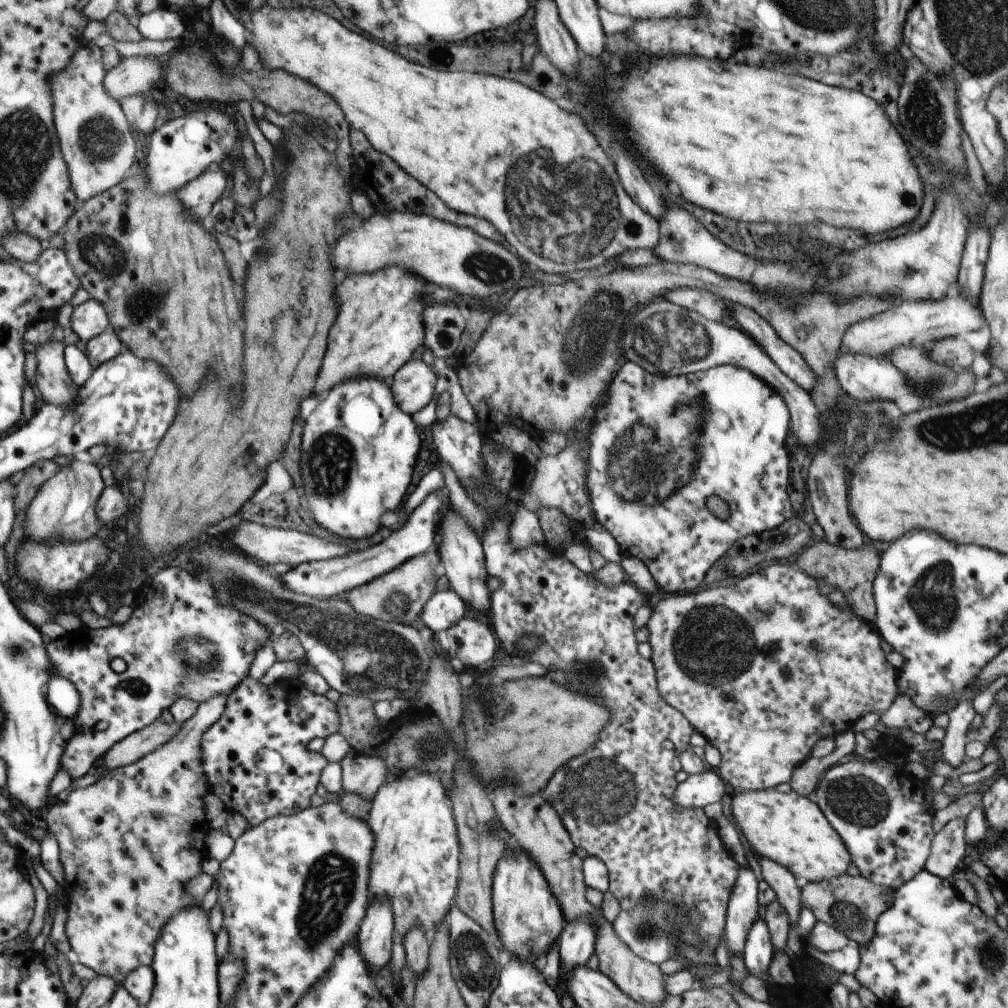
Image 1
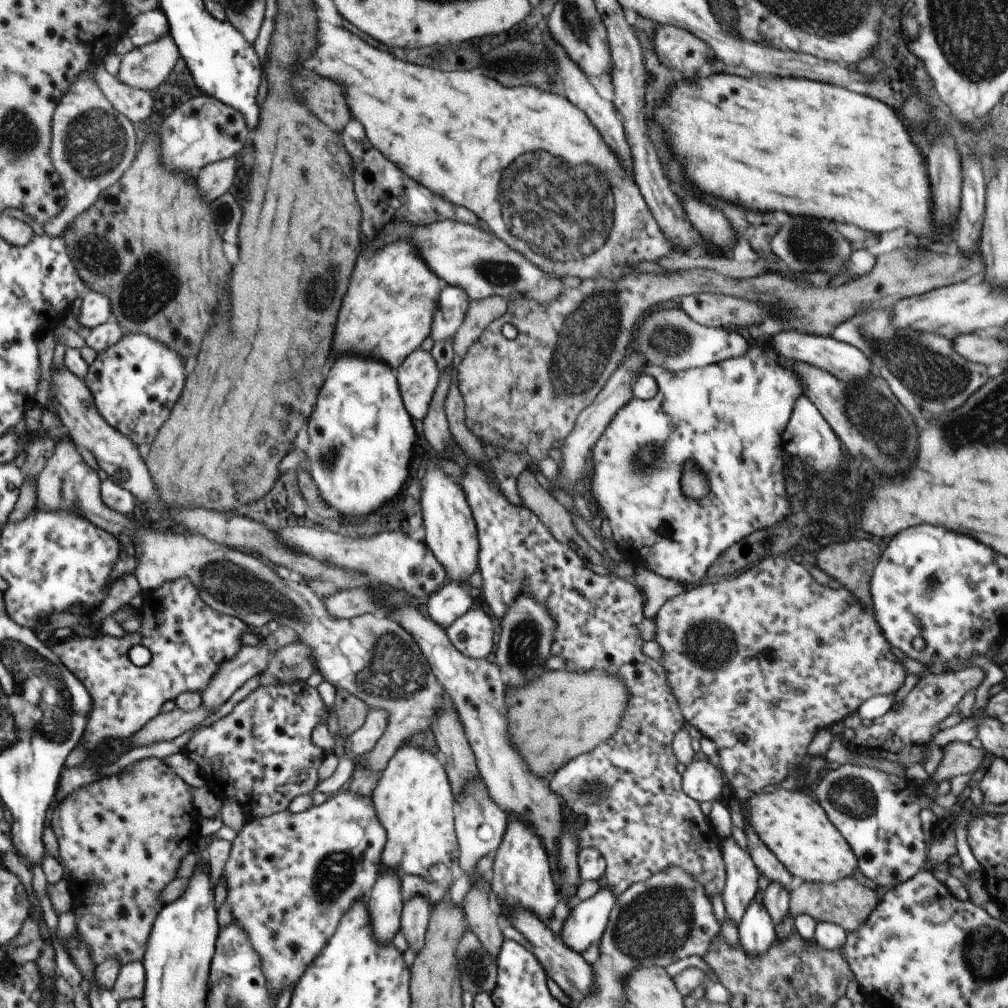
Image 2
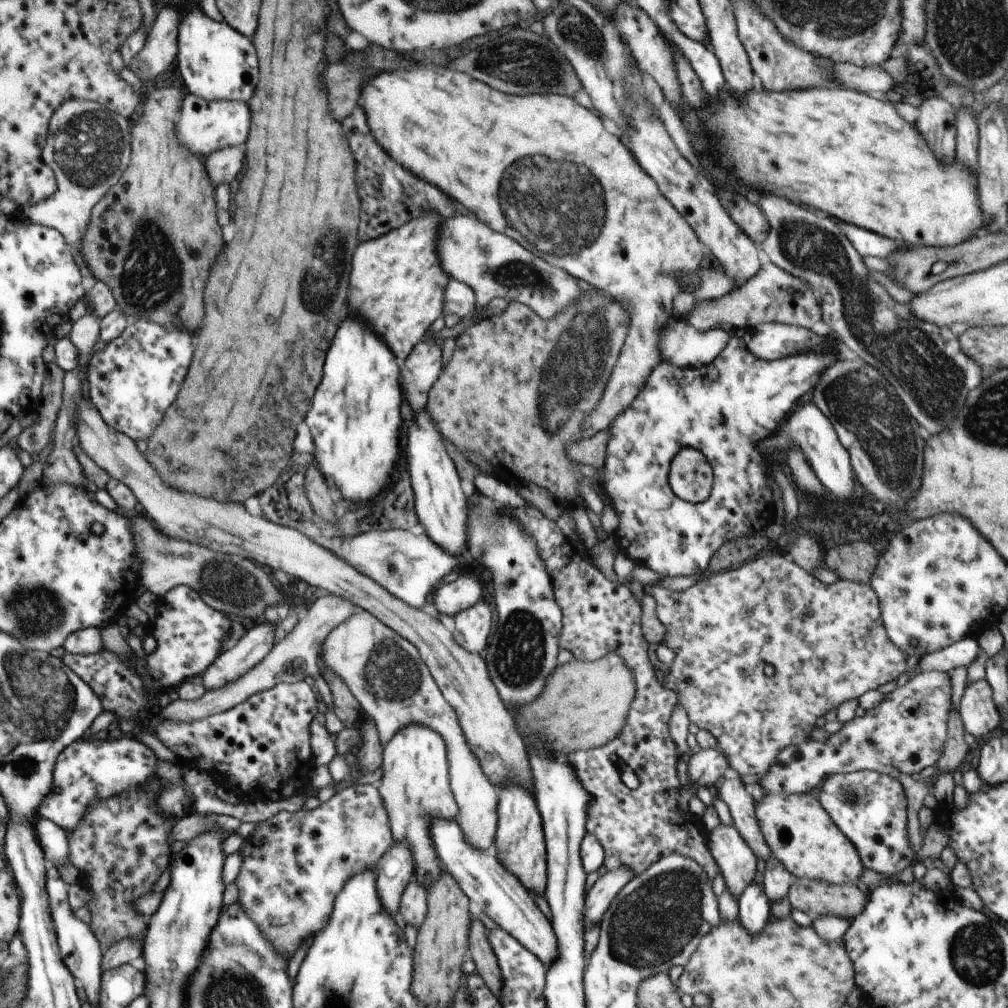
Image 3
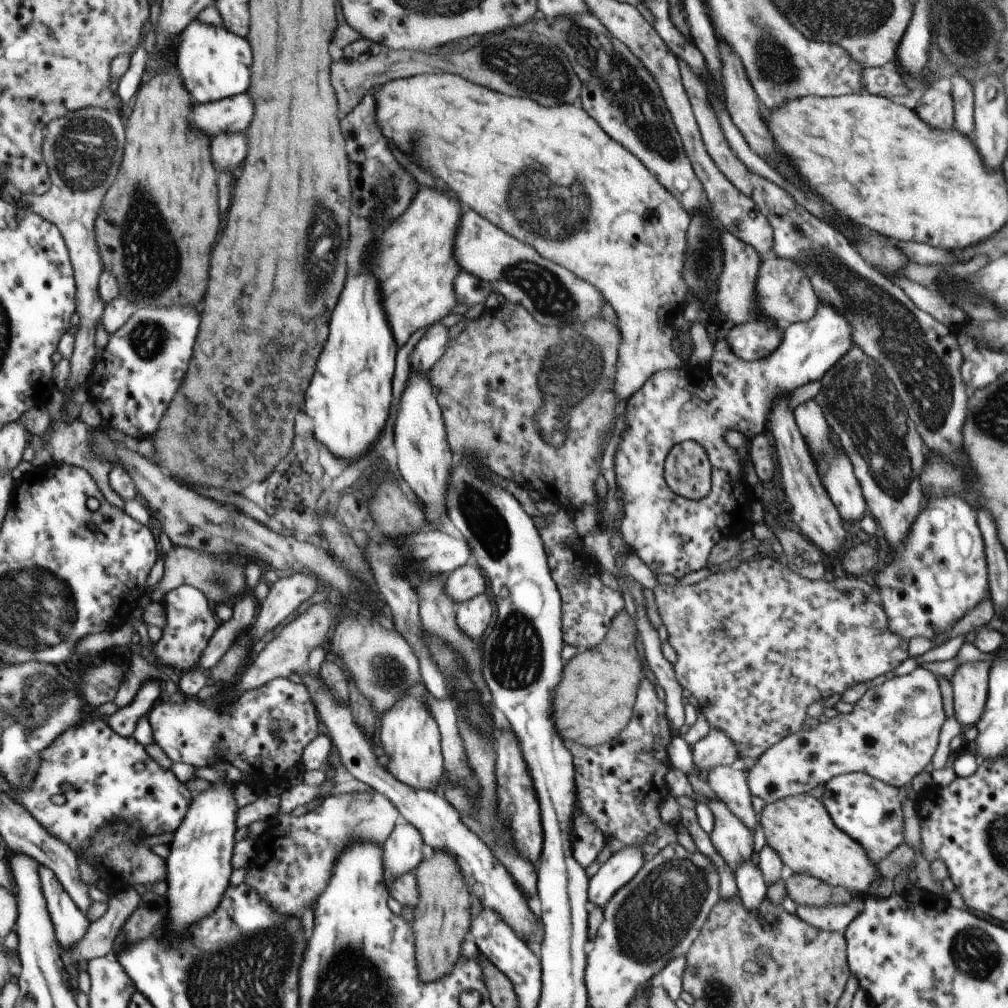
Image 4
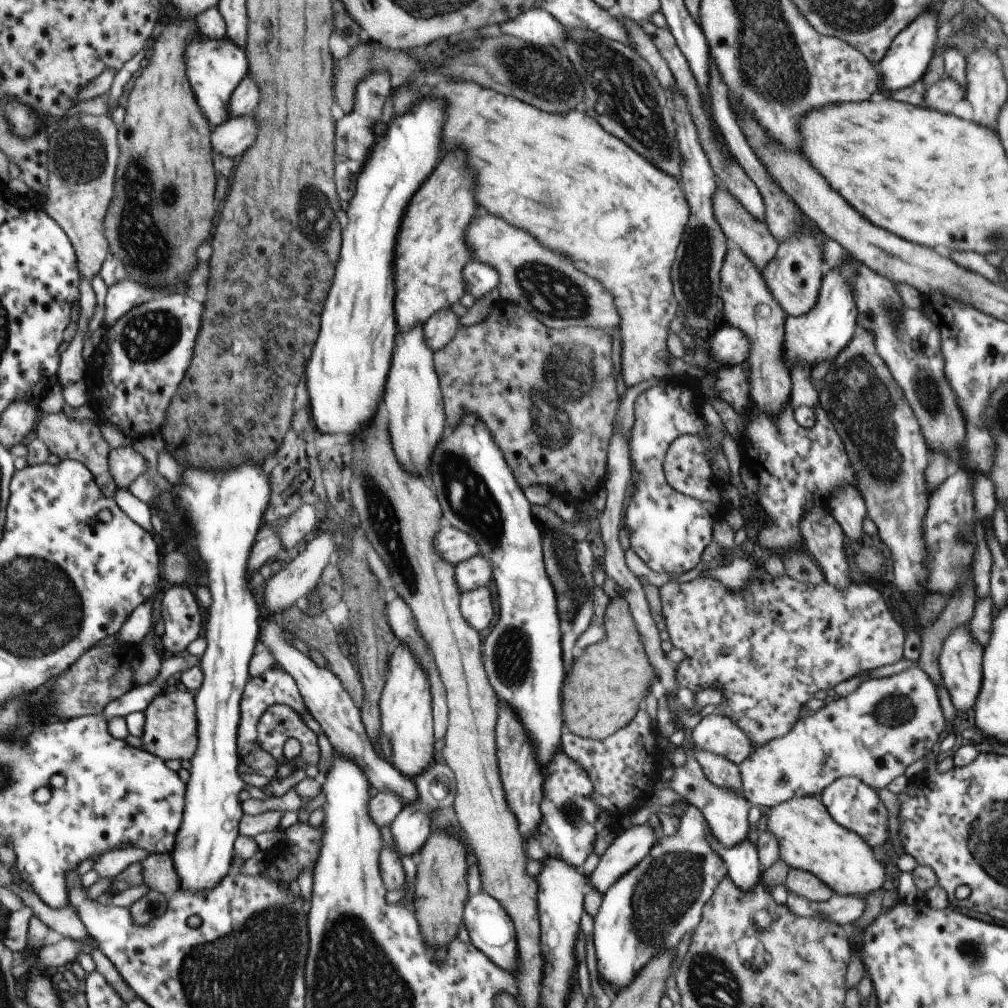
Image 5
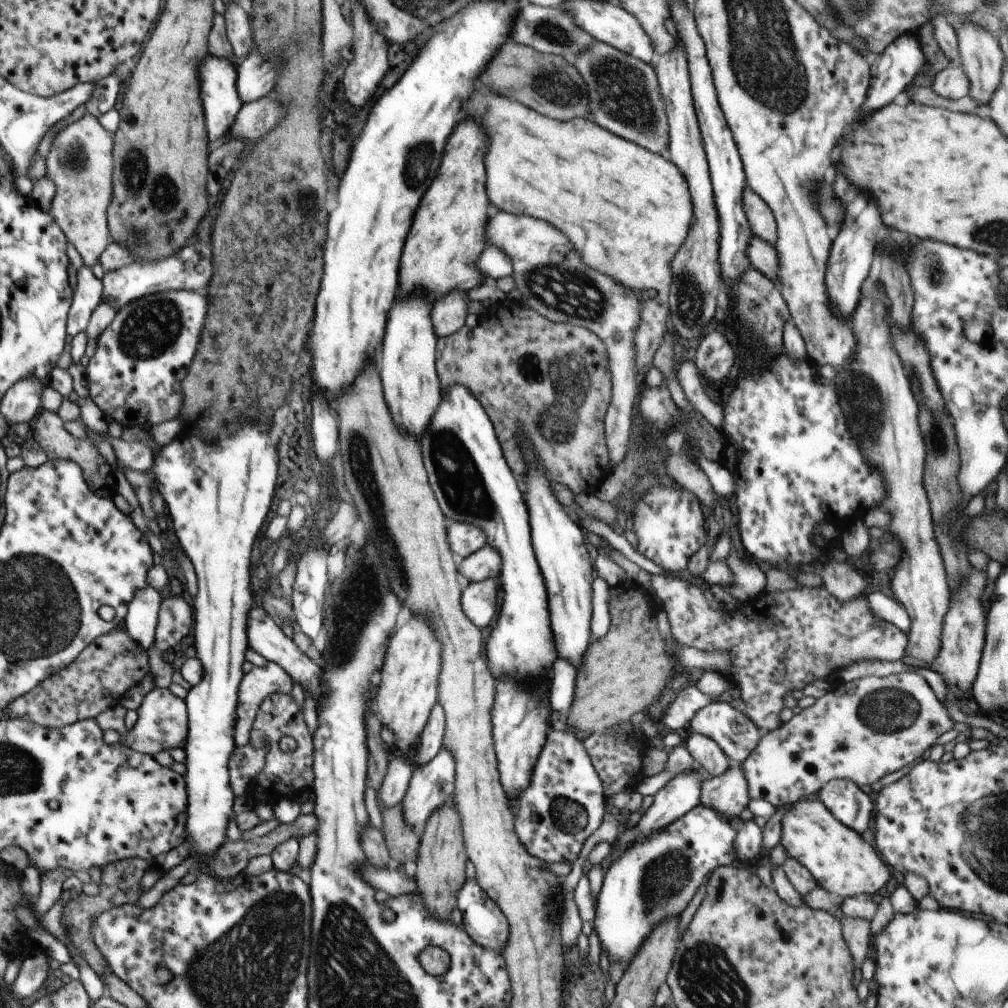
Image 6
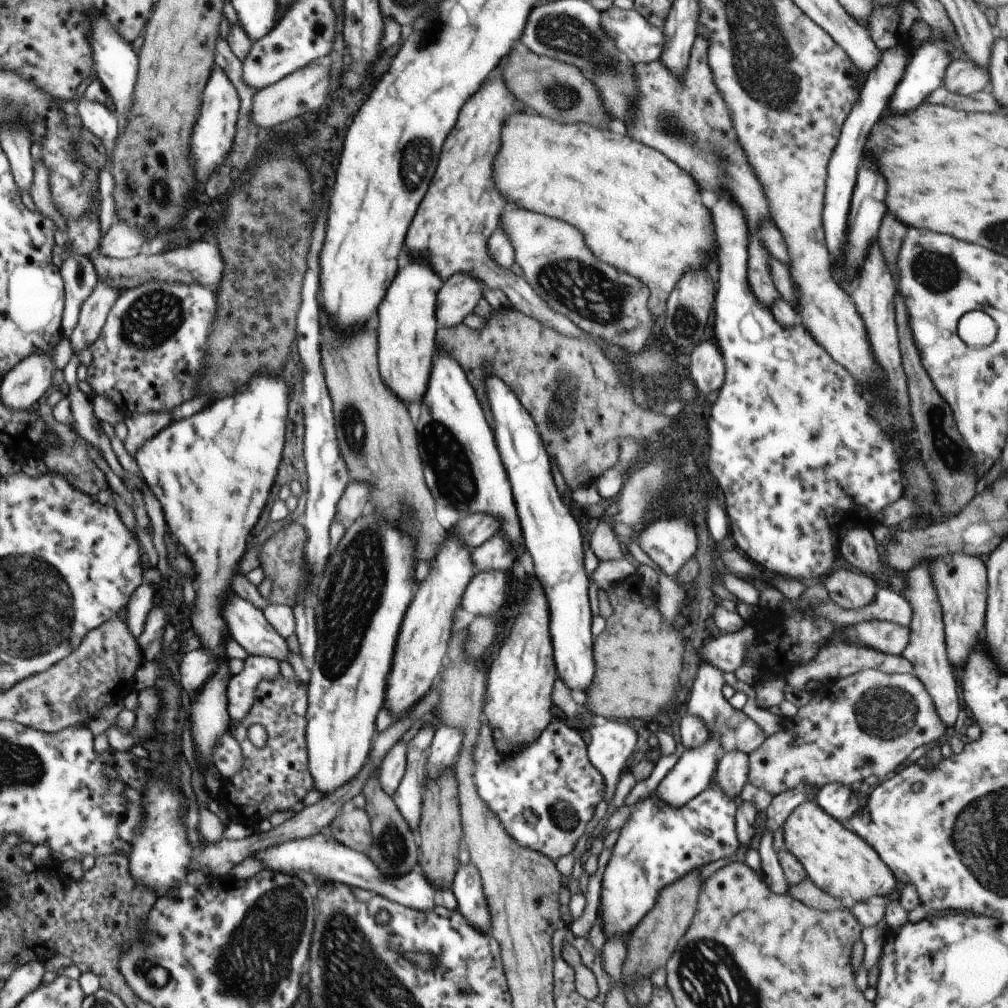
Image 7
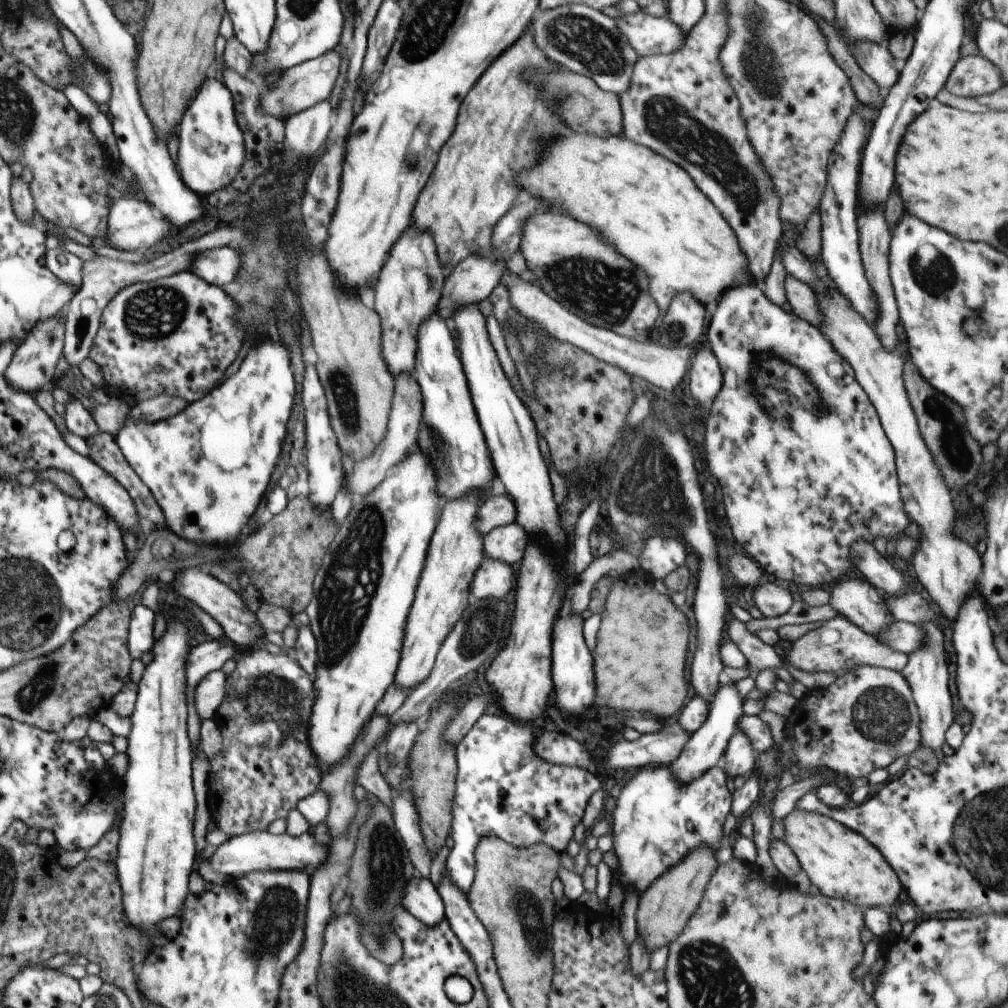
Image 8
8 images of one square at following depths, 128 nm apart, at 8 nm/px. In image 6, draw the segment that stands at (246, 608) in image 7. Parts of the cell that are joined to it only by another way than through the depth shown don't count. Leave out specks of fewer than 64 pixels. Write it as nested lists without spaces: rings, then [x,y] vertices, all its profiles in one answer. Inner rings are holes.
[[[254,605],[249,611],[247,616],[247,638],[248,645],[251,649],[262,655],[267,661],[278,664],[295,682],[298,682],[304,689],[317,700],[321,697],[321,677],[323,676],[322,670],[319,665],[316,665],[308,656],[305,656],[296,644],[290,638],[284,635],[284,632],[276,626],[276,622],[263,610]]]

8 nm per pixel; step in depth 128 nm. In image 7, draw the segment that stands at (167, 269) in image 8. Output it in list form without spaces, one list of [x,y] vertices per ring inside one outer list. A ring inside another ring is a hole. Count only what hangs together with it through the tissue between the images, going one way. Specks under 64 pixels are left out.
[[[98,278],[96,287],[81,305],[77,326],[68,338],[73,353],[91,349],[92,344],[101,337],[108,314],[120,294],[120,289]]]

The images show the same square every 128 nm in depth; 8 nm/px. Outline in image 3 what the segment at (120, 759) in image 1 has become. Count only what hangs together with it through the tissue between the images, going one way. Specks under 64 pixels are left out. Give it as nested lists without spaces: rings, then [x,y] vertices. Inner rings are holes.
[[[331,594],[331,596],[321,597],[309,604],[302,613],[300,622],[294,626],[294,630],[289,632],[270,650],[270,654],[258,664],[254,666],[250,672],[246,672],[242,678],[236,680],[235,683],[226,684],[224,688],[218,688],[214,692],[205,692],[202,698],[198,700],[174,700],[158,711],[160,720],[176,720],[176,722],[194,722],[194,720],[202,720],[208,716],[214,716],[221,712],[231,709],[233,706],[244,702],[249,696],[262,692],[266,689],[271,689],[279,682],[295,683],[304,681],[305,678],[311,677],[315,680],[318,695],[321,695],[322,701],[326,705],[326,712],[334,711],[333,694],[326,680],[324,680],[320,663],[322,642],[326,640],[333,628],[336,628],[341,622],[344,622],[354,614],[356,604],[352,604],[350,600]]]

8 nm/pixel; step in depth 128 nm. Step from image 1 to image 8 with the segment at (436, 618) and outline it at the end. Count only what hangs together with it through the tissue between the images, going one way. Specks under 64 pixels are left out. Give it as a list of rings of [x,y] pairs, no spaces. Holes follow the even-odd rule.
[[[514,521],[512,524],[494,528],[483,536],[483,553],[490,560],[500,560],[512,566],[523,559],[528,543],[526,530]]]

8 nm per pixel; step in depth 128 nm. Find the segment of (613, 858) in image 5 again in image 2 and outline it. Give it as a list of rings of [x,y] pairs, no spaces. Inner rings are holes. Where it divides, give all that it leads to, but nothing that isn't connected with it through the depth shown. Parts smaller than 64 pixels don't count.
[[[600,886],[598,892],[588,900],[578,900],[564,920],[561,937],[566,946],[582,954],[592,943],[599,943],[615,902],[614,892],[607,886]]]

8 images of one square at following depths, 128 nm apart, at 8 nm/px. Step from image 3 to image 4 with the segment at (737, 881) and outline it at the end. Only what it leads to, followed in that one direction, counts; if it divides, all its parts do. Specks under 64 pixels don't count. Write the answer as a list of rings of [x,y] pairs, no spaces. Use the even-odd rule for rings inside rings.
[[[696,793],[696,803],[704,804],[714,814],[714,827],[709,834],[712,846],[720,854],[720,858],[728,864],[730,872],[736,874],[736,868],[742,862],[751,860],[753,852],[753,834],[738,820],[735,814],[728,810],[728,805],[723,800],[704,798]]]

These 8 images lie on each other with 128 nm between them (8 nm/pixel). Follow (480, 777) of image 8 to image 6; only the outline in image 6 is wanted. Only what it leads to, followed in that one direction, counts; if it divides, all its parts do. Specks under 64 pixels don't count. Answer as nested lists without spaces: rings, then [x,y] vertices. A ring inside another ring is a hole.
[[[561,722],[554,724],[547,733],[544,747],[533,766],[529,784],[513,799],[508,798],[507,804],[520,843],[528,854],[546,864],[572,864],[577,860],[584,841],[602,824],[604,812],[607,810],[603,783],[584,749],[583,742],[578,740],[576,734],[563,729]],[[467,879],[458,892],[456,905],[462,913],[464,931],[479,946],[502,952],[509,936],[509,925],[500,908],[486,895],[475,879]]]

